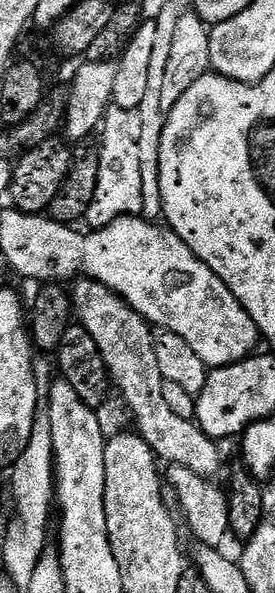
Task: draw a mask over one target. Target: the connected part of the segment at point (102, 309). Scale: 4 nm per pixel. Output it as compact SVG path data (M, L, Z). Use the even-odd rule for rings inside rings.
M81 277L76 284L77 286L71 287L70 290L75 321L83 326L93 338L97 351L104 361L107 377L115 389L116 386L120 389L120 394L124 397L124 402L128 405L133 420L136 421L135 429L145 444L152 449L152 453L156 455L157 459L164 461L165 458L165 463L173 466L185 466L190 468L190 472L200 474L207 479L216 476L212 474L216 474L220 470L220 450L216 447L219 445L213 439L205 436L195 421L182 419L170 412L170 407L162 396L164 378L158 368L153 327L141 314L130 309L119 294L114 293L113 290L107 290L101 282L93 282L91 278Z

